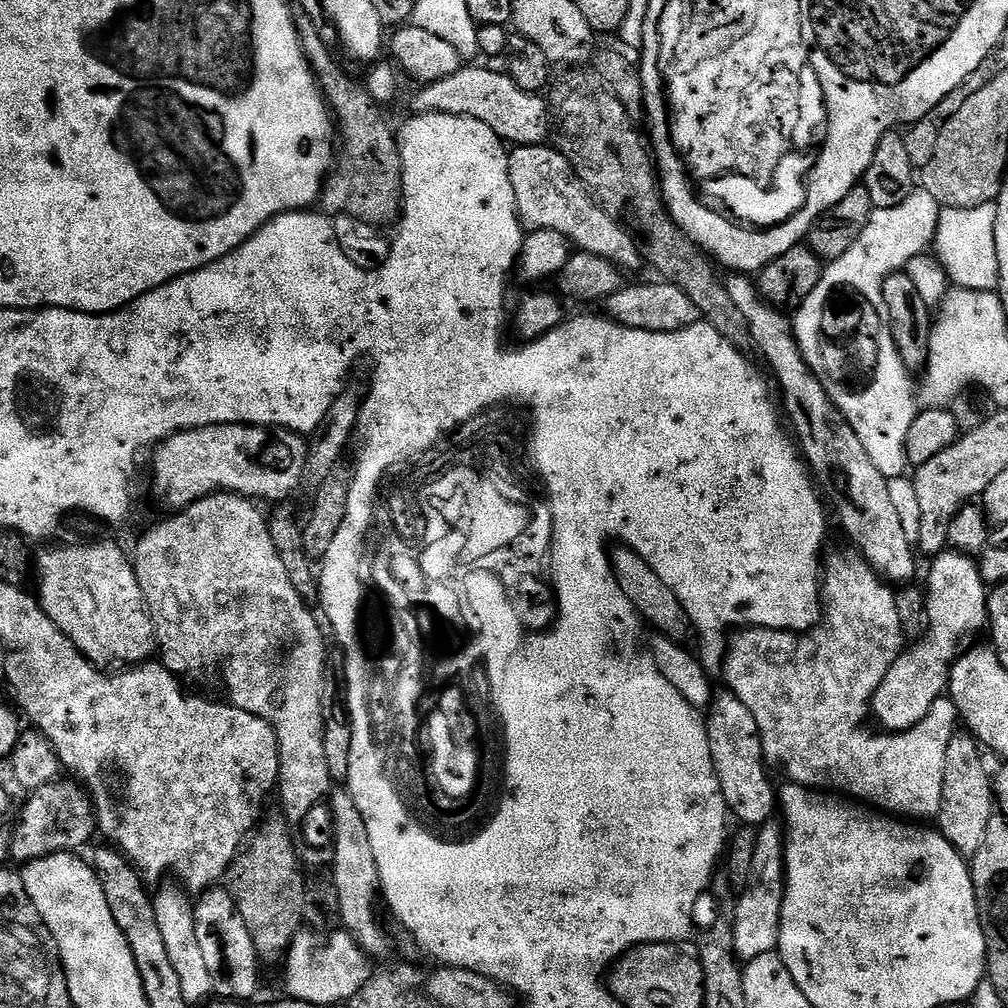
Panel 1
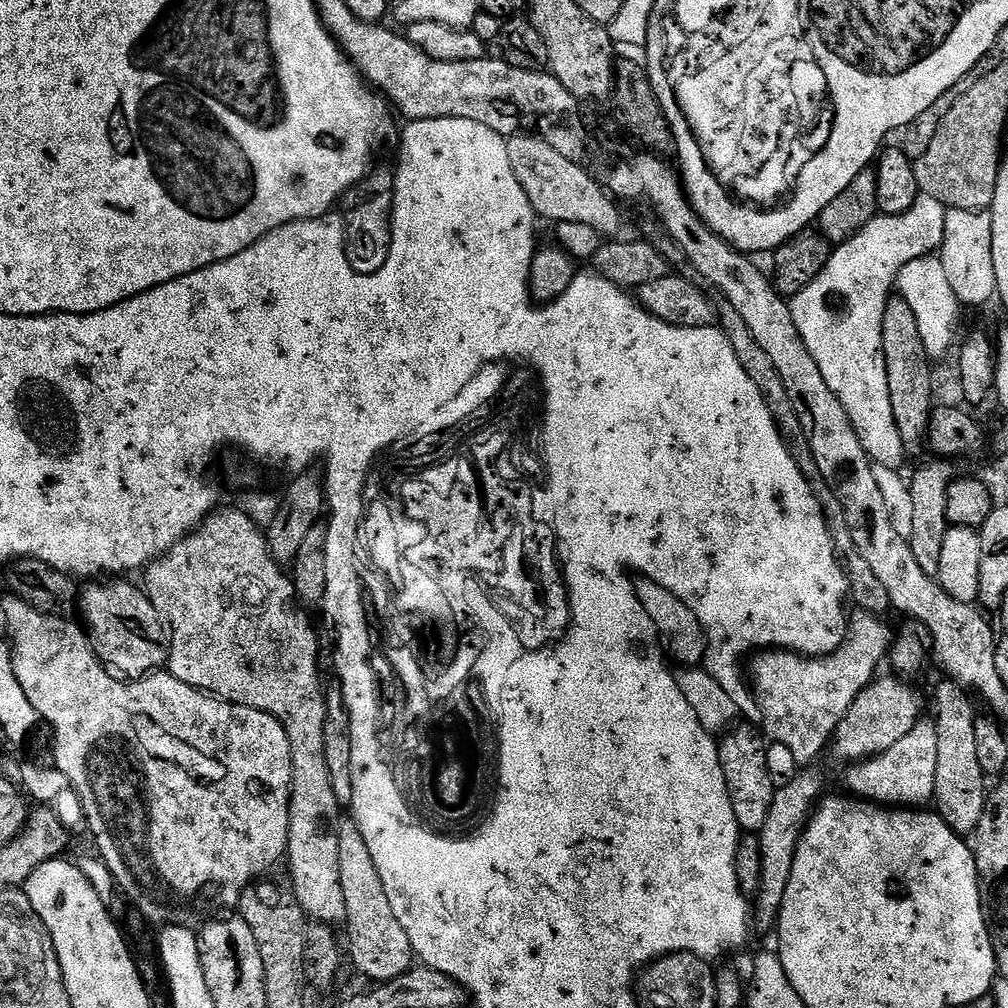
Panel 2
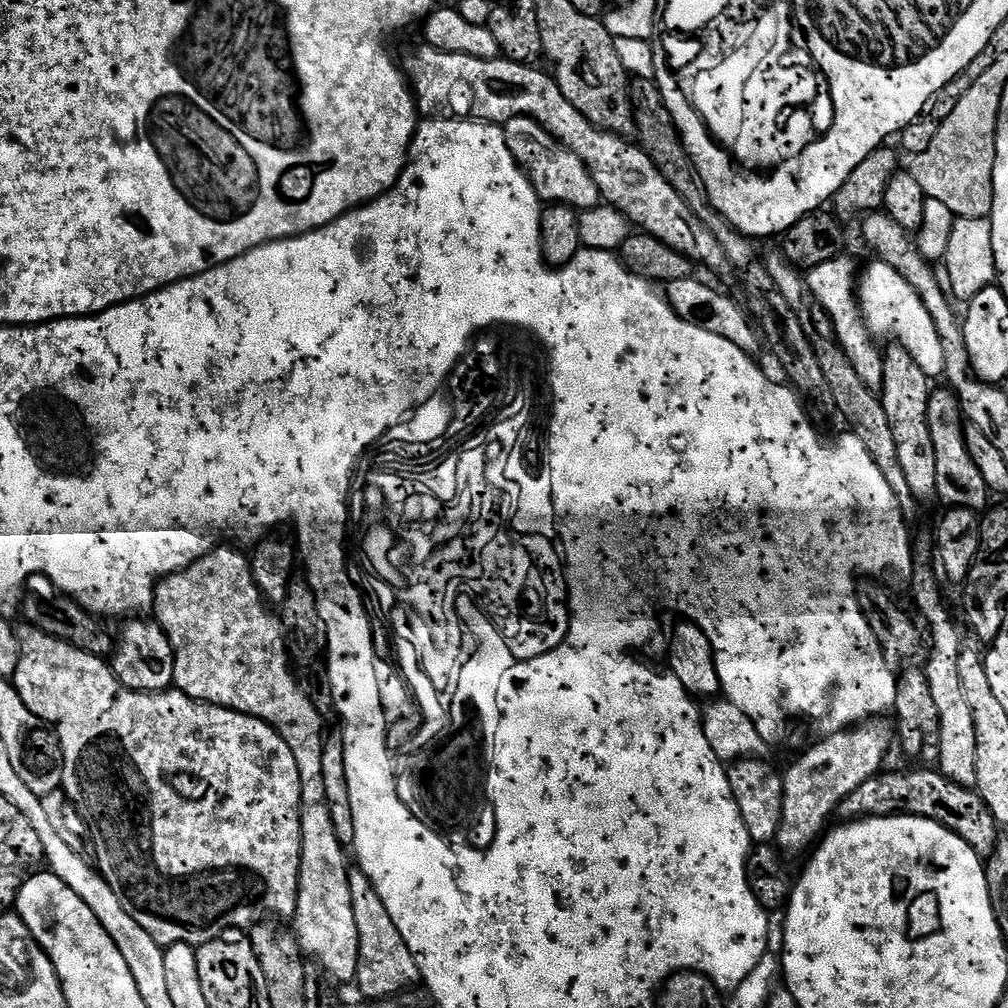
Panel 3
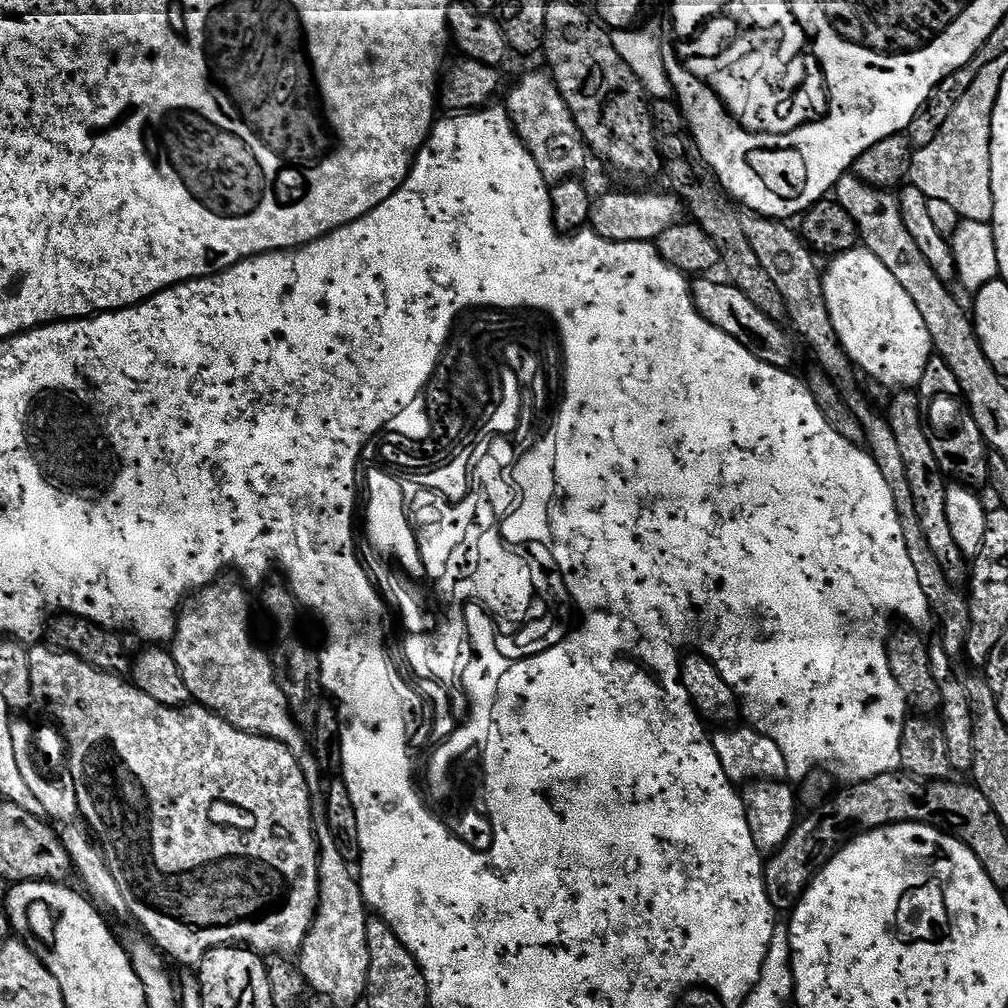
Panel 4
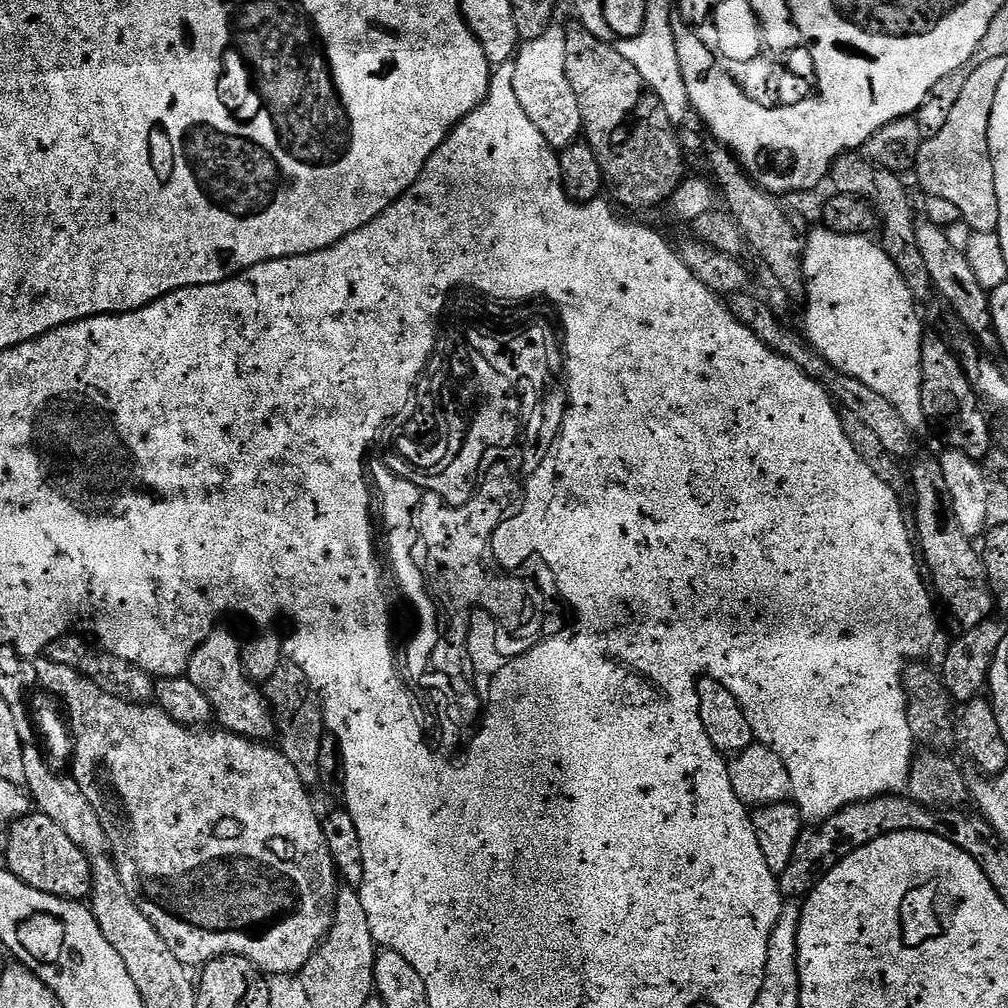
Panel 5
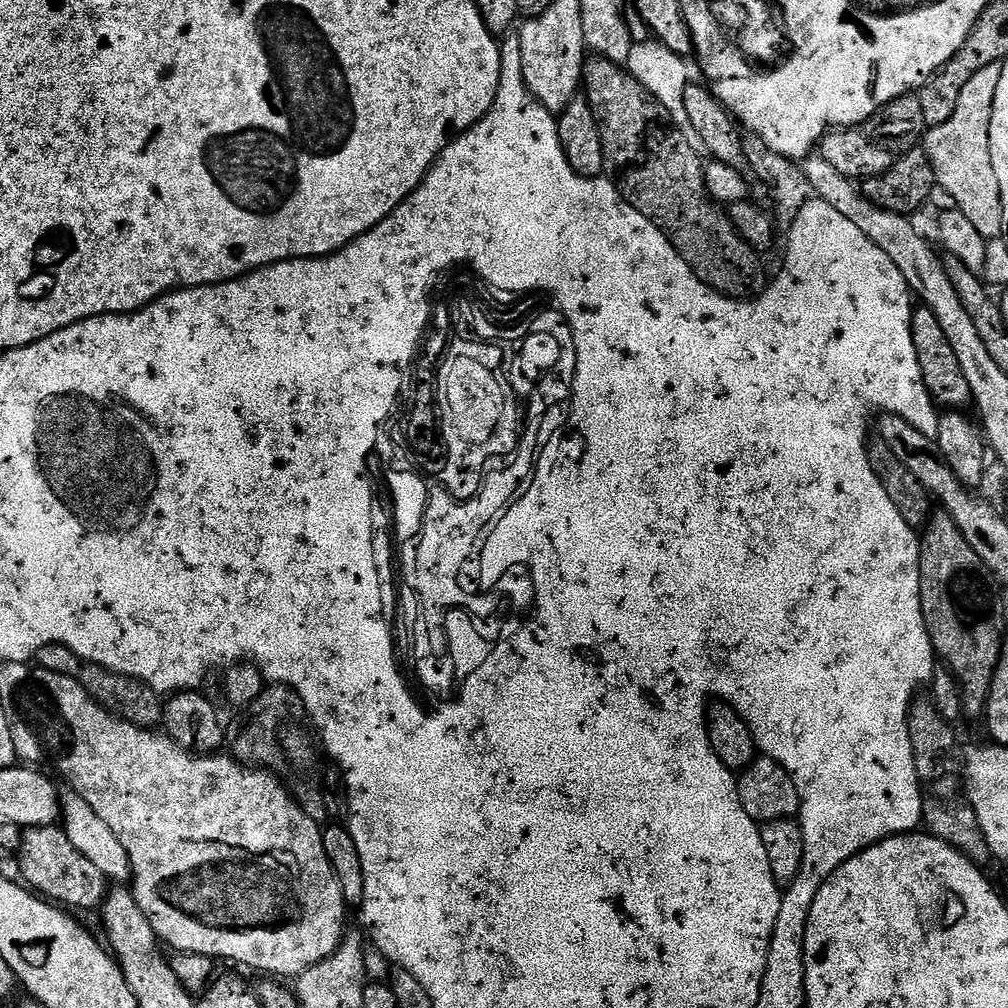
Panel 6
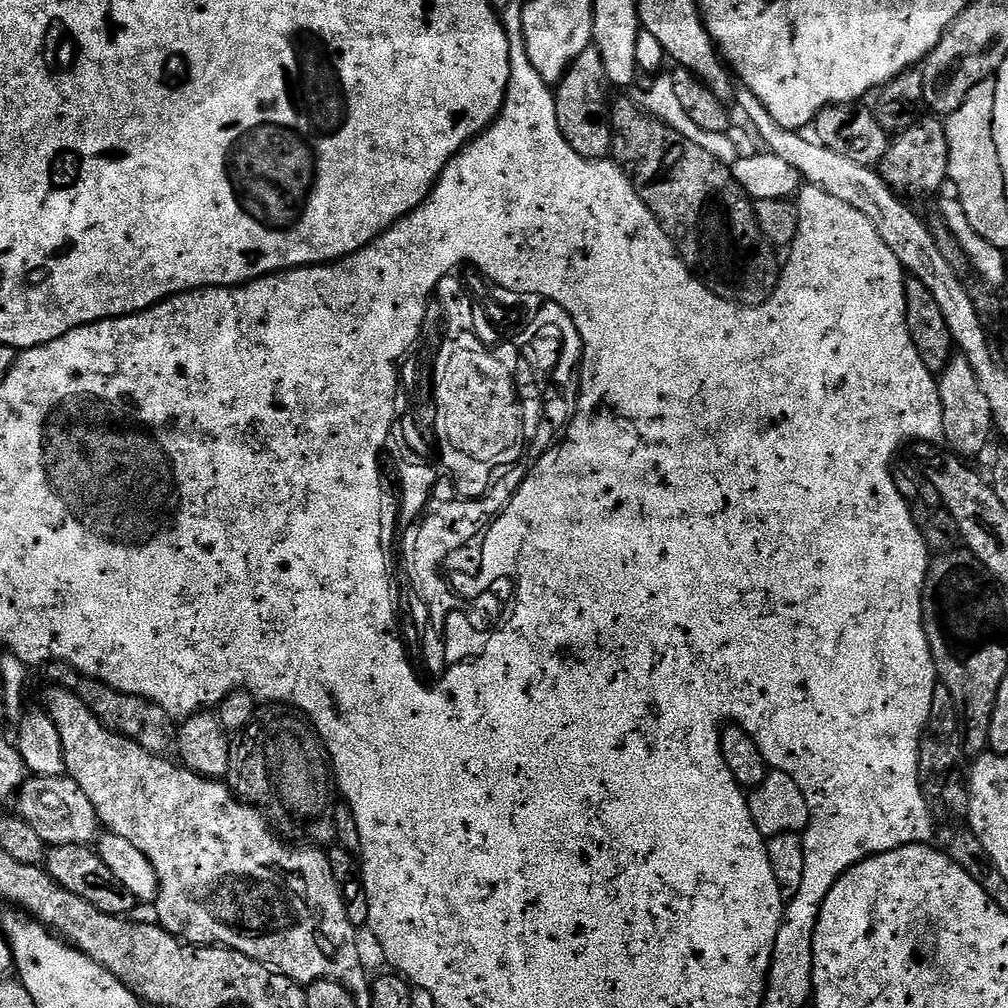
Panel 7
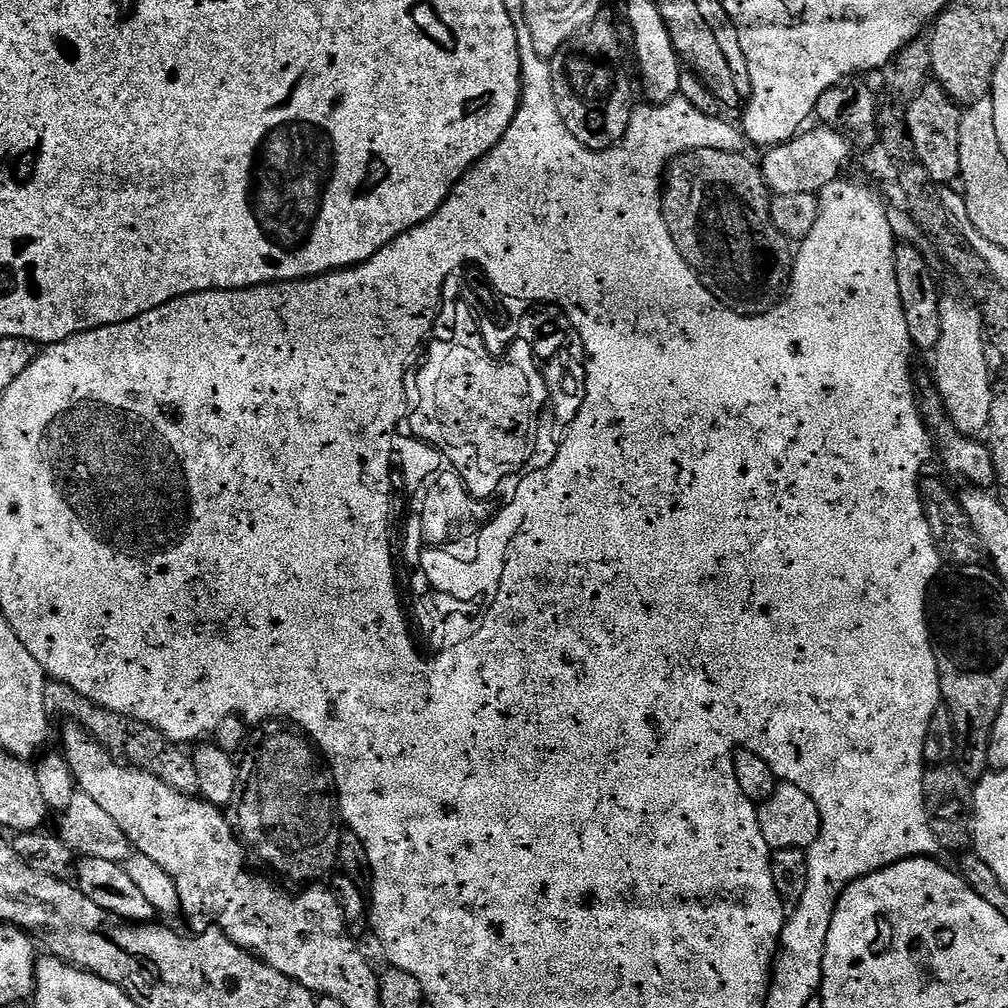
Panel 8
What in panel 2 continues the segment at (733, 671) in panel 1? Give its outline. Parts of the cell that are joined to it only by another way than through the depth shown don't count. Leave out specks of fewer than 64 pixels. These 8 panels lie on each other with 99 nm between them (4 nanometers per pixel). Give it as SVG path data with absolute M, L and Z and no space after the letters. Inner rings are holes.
M853 615L848 621L848 635L844 638L844 644L829 656L809 658L791 650L764 650L751 657L750 684L754 689L756 705L760 708L760 724L763 731L769 737L772 735L798 763L804 764L800 766L811 765L808 764L811 760L818 759L823 752L826 752L846 710L854 702L854 698L858 698L858 694L862 694L862 690L872 683L877 675L876 667L883 660L885 663L892 646L894 632L891 627L884 628L881 624L883 623L874 616ZM921 718L899 742L894 742L890 750L868 760L853 763L845 774L847 791L853 797L877 806L924 806L936 794L936 775L938 774L938 734L931 719Z

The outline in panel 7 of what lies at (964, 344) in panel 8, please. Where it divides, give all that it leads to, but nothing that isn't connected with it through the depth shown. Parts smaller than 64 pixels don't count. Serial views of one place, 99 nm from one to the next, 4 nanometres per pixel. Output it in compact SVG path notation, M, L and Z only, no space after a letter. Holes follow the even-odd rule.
M963 354L953 355L944 371L939 373L940 397L942 398L942 422L947 447L961 458L980 456L984 447L994 440L994 425L990 398L982 394L982 386L978 386L978 378Z

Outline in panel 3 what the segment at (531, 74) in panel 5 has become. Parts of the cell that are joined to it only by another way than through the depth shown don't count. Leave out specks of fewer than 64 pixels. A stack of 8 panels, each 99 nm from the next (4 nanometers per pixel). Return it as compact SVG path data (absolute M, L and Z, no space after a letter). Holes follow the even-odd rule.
M519 116L510 118L502 127L510 154L514 154L518 166L528 175L528 181L541 201L569 204L577 210L601 207L600 191L598 186L594 186L594 178L590 178L582 158L578 158L578 154L571 152L564 144L558 143L541 124L528 116Z

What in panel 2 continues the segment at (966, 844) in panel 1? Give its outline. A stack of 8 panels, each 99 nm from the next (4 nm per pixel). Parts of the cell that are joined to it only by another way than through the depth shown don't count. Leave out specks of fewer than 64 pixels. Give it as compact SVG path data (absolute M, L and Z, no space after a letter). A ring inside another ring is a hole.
M953 682L945 683L936 688L934 723L938 734L938 774L934 804L940 807L940 819L955 832L972 834L982 822L984 807L988 805L990 795L989 789L984 789L986 777L982 762L978 762L978 741L974 738L978 713L972 709L973 697L964 688Z

